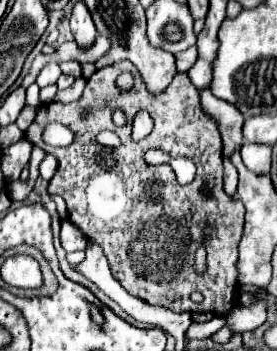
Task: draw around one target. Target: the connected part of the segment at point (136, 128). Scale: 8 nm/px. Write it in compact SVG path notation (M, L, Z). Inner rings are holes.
M141 110L141 112L133 118L133 138L135 138L135 140L141 140L141 138L145 138L151 130L153 130L151 116Z

